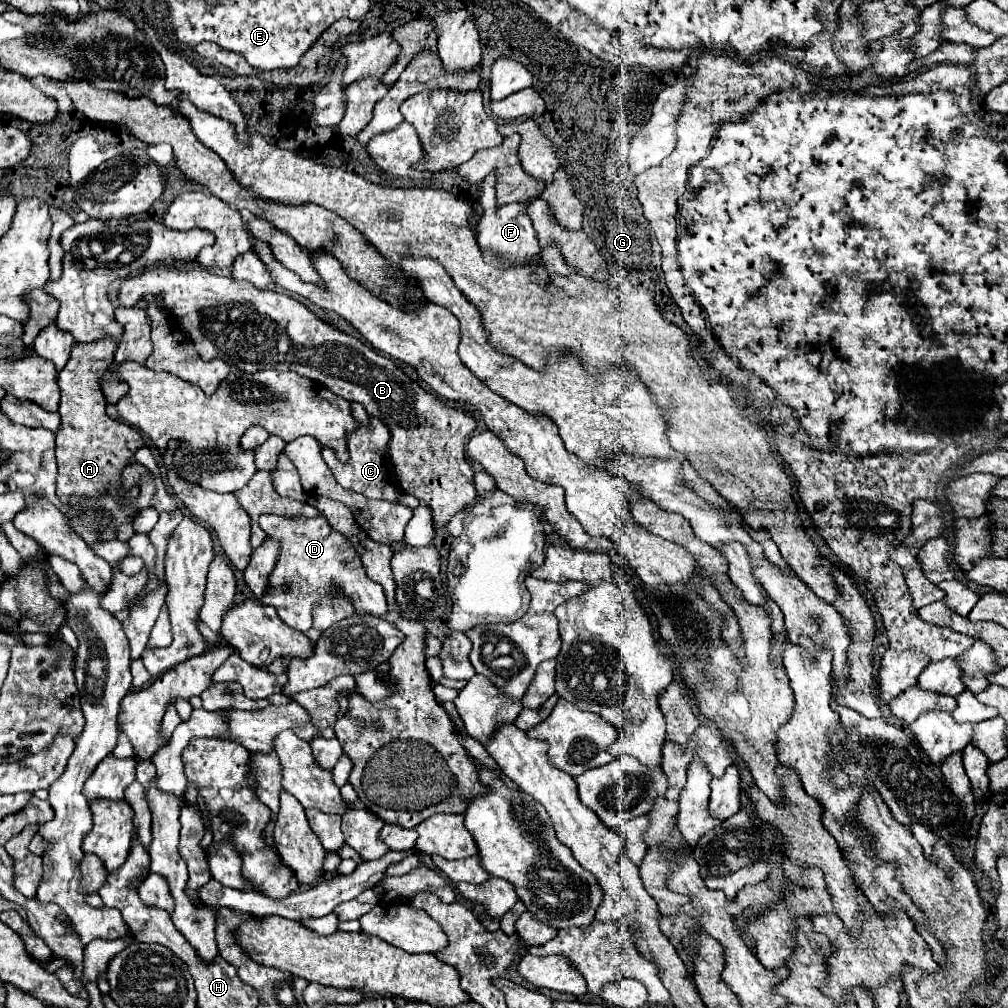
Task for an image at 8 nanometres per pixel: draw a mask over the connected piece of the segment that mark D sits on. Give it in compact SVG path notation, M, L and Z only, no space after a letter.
M260 515L258 523L266 535L272 535L282 543L280 557L270 575L270 585L262 597L262 603L272 605L288 627L306 633L312 627L312 611L324 597L332 597L336 585L342 589L344 597L352 601L356 611L386 617L388 601L384 589L366 575L358 551L354 551L348 539L340 535L340 531L332 529L324 517L288 519L278 515Z

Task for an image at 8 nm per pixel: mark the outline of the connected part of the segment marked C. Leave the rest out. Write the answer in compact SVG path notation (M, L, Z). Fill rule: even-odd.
M368 415L368 425L360 425L356 431L348 433L350 459L346 463L342 463L336 457L336 451L330 449L330 447L322 447L322 457L328 463L328 467L332 469L336 481L342 487L352 489L352 491L362 493L362 495L372 497L372 499L398 501L400 489L398 489L398 483L396 483L396 473L394 473L394 467L392 467L392 459L390 459L390 439L392 439L390 429L380 419Z

